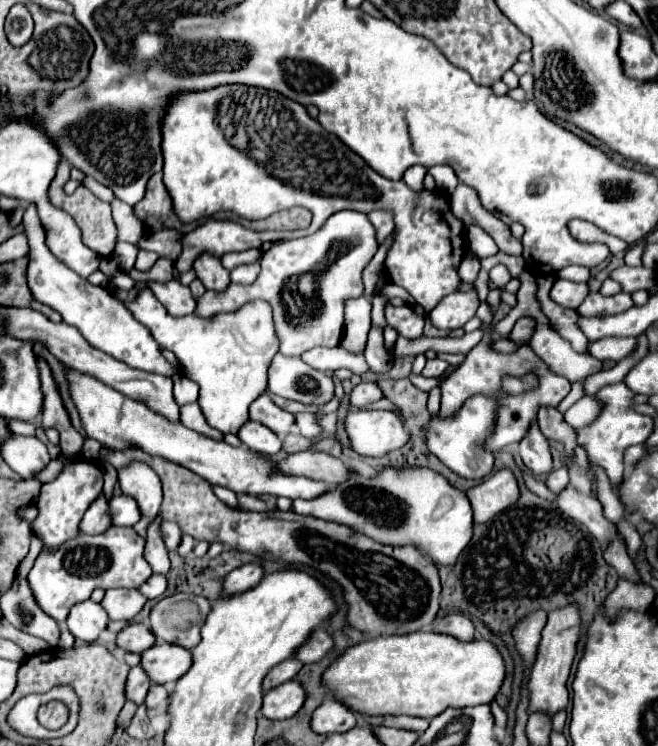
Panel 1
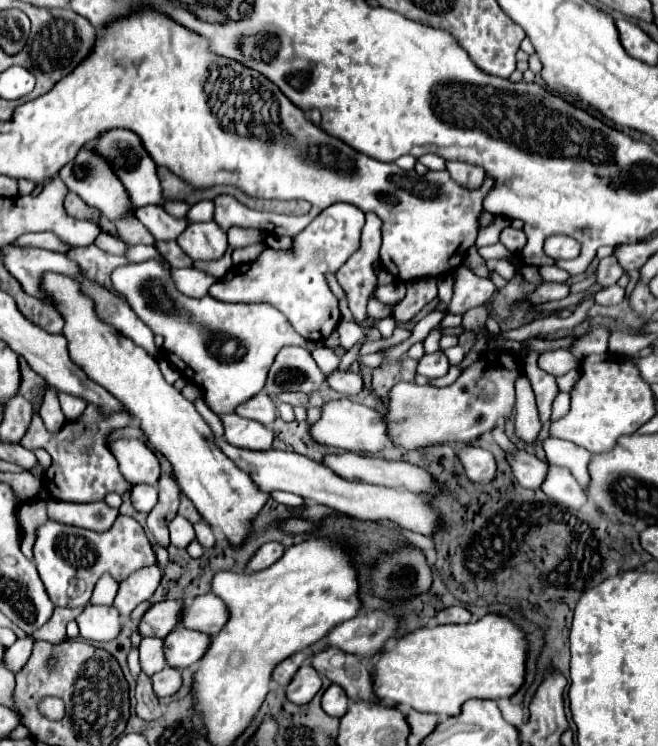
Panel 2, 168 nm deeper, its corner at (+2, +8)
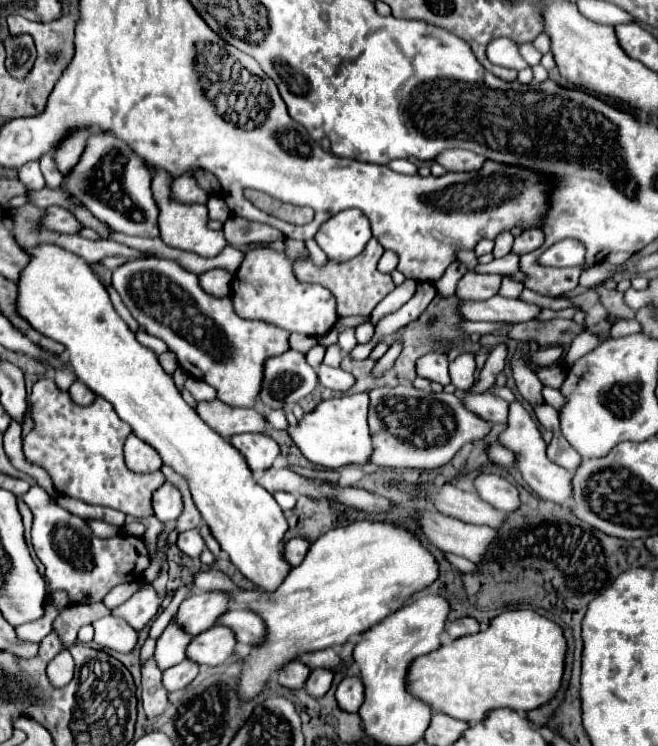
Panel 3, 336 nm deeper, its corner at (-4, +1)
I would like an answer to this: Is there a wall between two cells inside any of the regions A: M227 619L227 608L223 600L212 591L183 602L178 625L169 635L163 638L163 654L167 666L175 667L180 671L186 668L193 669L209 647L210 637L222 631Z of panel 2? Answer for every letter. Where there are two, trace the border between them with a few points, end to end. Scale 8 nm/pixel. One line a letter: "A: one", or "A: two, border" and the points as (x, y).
A: two, border (178, 625), (201, 631), (210, 636)

